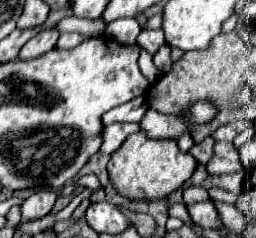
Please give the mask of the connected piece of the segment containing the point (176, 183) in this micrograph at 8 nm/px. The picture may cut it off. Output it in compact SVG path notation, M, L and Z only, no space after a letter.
M142 131L128 137L128 141L108 161L108 175L114 189L132 201L158 201L180 189L194 173L196 161L184 155L174 139L148 139Z

